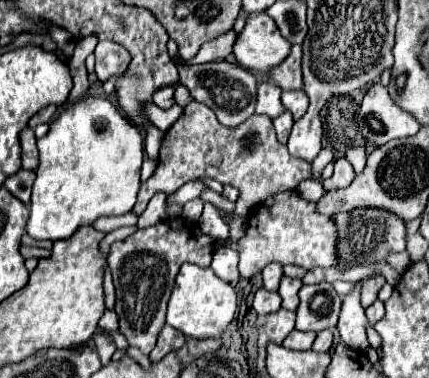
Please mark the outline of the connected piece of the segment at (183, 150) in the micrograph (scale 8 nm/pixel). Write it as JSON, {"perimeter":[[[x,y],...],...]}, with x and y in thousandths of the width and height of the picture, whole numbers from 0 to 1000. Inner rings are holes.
{"perimeter":[[[443,265],[429,280],[429,302],[387,349],[373,392],[368,444],[331,487],[322,534],[308,561],[326,571],[364,508],[406,513],[434,481],[480,466],[517,487],[550,492],[559,503],[550,566],[573,571],[573,556],[625,529],[625,519],[690,503],[704,476],[727,466],[727,439],[713,423],[676,413],[671,392],[643,370],[643,344],[625,307],[592,302],[555,339],[522,339],[513,323],[503,323],[503,302],[490,286]]]}

